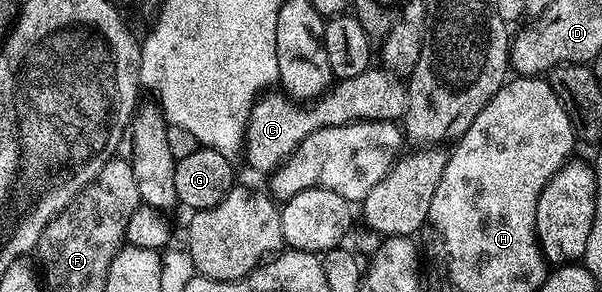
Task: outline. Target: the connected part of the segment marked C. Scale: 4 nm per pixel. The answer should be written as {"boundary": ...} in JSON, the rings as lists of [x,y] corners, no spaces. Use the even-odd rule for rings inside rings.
{"boundary":[[[372,65],[360,73],[360,77],[337,80],[333,86],[309,101],[299,101],[278,89],[267,90],[254,100],[254,108],[246,122],[244,156],[247,165],[254,171],[274,173],[298,148],[300,141],[304,141],[304,137],[320,129],[371,119],[401,120],[405,116],[410,93],[407,84],[398,79],[401,78],[394,71]]]}

